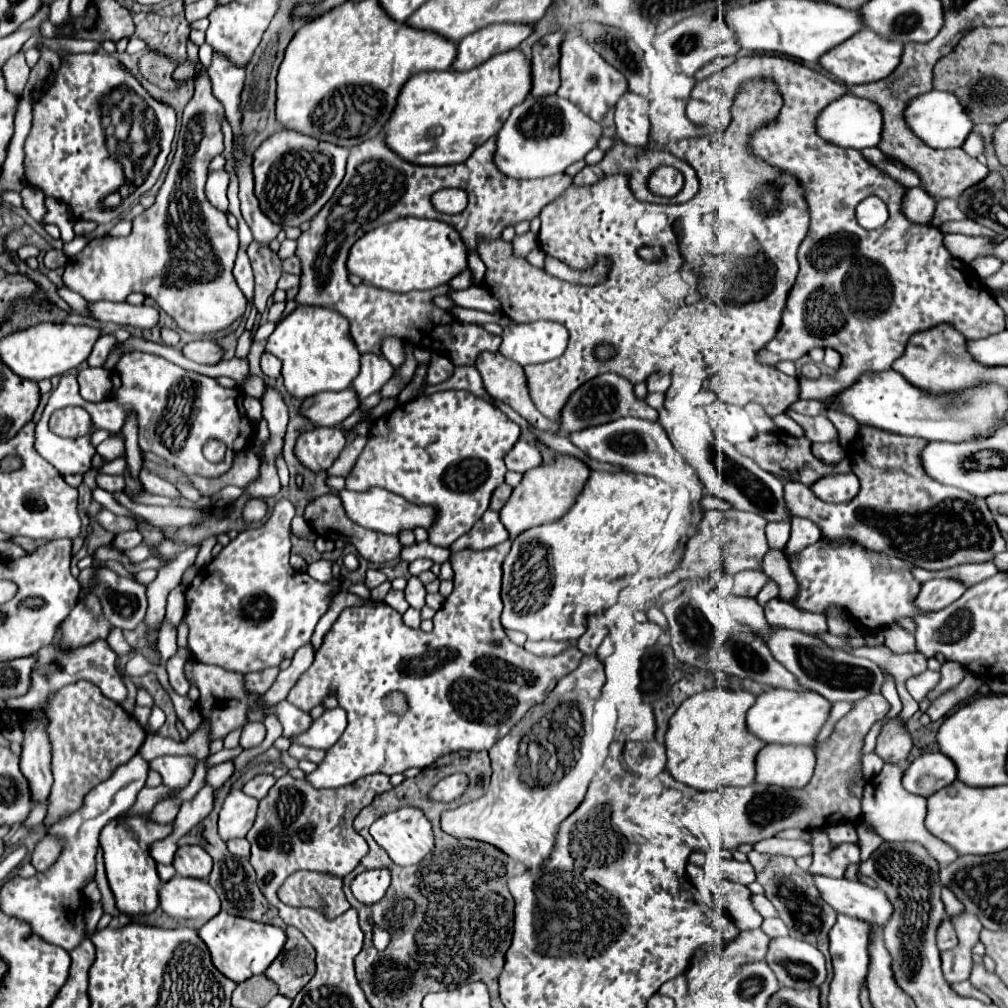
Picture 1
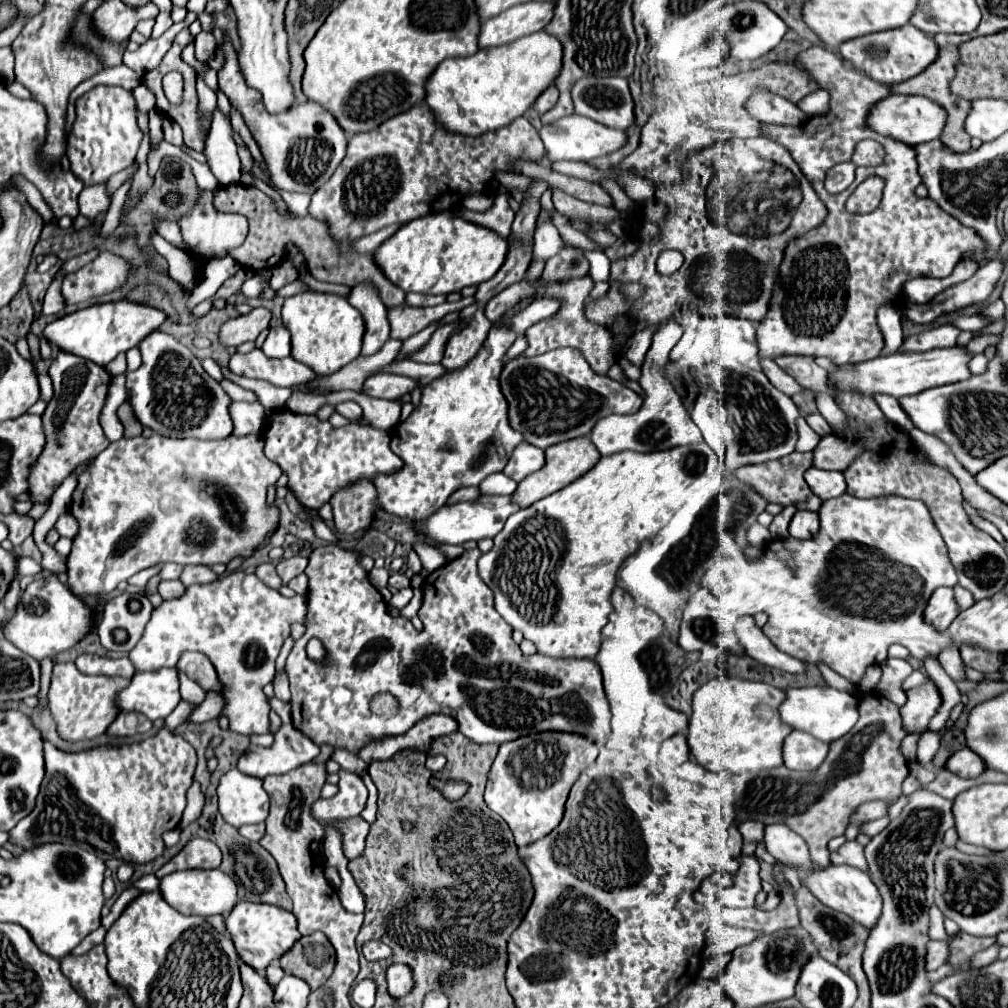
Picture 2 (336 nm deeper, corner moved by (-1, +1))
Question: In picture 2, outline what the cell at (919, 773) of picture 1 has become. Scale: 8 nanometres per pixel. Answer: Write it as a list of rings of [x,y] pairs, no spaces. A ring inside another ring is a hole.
[[[963,748],[959,752],[955,752],[949,762],[947,762],[947,770],[951,770],[953,774],[961,776],[961,778],[977,778],[985,772],[985,762],[981,756],[977,756],[973,750]]]

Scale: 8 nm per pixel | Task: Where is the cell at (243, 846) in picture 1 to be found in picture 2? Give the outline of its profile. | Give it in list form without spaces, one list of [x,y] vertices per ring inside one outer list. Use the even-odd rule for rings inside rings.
[[[251,824],[251,826],[241,826],[239,834],[243,834],[247,840],[261,840],[265,836],[265,824]]]

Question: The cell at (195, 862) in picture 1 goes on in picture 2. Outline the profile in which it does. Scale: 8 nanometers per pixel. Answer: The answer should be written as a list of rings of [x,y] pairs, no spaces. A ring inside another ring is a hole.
[[[193,838],[191,842],[185,844],[185,848],[173,856],[163,868],[159,868],[155,872],[157,878],[163,878],[171,872],[177,870],[189,870],[189,868],[219,868],[221,864],[221,850],[219,846],[215,846],[215,842],[211,840],[203,840],[203,838]]]

